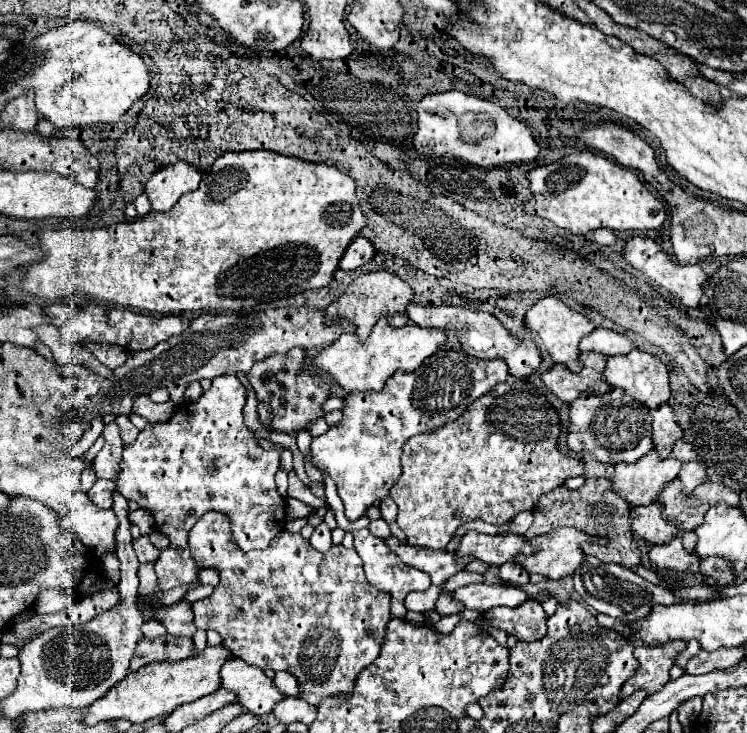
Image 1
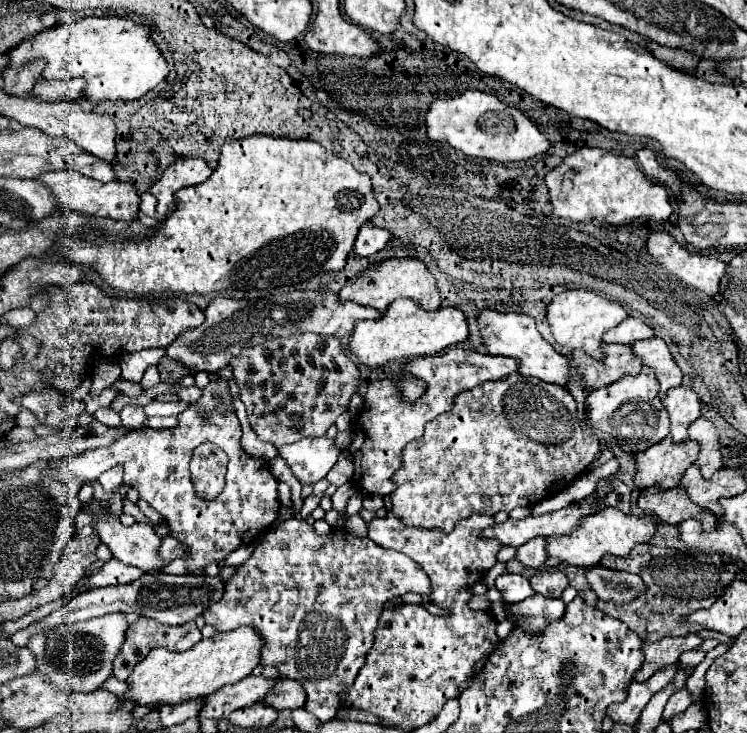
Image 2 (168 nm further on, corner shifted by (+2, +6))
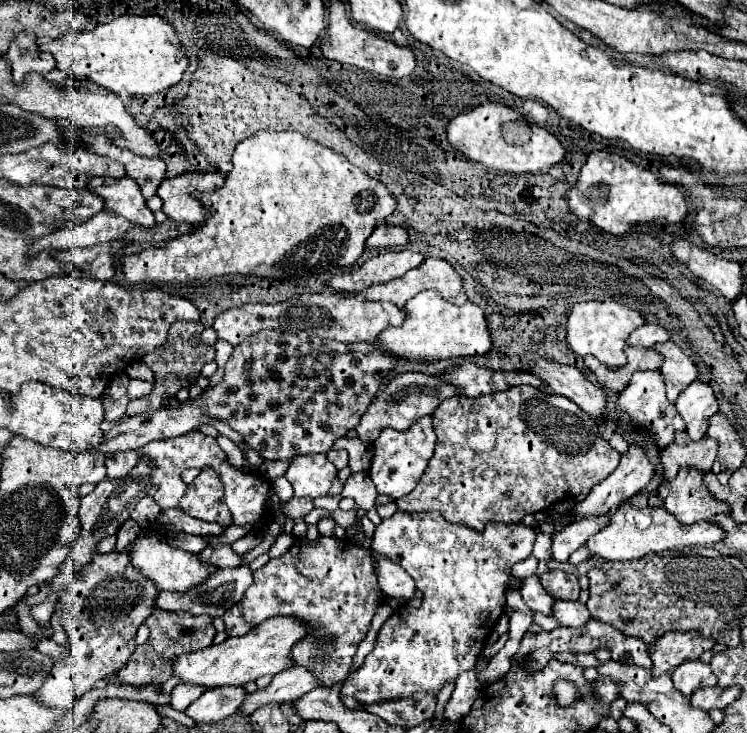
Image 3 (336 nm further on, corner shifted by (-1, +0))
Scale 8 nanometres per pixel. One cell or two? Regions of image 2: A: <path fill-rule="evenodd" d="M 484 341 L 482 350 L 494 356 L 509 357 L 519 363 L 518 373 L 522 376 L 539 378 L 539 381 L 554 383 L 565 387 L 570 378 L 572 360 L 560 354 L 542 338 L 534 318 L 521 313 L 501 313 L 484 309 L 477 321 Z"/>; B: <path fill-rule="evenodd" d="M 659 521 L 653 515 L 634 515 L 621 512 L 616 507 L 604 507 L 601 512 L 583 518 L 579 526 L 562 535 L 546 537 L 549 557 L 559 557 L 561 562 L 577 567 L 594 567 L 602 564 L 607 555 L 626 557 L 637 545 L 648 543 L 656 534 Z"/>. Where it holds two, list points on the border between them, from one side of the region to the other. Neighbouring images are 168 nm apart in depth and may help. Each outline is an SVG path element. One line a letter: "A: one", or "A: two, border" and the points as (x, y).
A: one
B: one

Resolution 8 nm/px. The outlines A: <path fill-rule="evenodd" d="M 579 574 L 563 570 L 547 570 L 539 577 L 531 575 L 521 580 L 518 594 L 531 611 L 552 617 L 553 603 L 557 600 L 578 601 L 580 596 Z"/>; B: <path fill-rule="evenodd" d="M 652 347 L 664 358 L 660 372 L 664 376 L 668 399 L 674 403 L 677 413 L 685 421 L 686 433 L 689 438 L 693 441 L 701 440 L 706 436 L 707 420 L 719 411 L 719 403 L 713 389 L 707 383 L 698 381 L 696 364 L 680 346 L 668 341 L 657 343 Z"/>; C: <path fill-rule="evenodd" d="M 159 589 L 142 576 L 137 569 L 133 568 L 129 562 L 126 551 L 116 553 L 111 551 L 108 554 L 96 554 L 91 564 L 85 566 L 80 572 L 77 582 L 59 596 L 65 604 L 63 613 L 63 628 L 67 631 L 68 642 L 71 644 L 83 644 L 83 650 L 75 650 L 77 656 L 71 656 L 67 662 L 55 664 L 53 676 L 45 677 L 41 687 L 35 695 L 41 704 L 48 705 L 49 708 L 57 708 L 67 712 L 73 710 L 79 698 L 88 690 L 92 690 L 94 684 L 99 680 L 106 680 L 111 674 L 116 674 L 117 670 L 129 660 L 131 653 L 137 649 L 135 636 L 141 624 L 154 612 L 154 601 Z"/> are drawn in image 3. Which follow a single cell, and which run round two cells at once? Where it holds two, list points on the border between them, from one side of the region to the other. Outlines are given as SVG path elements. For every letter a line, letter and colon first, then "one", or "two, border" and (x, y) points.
A: two, border (539, 577), (540, 585), (555, 600)
B: two, border (697, 379), (695, 378), (676, 397), (674, 402)
C: one

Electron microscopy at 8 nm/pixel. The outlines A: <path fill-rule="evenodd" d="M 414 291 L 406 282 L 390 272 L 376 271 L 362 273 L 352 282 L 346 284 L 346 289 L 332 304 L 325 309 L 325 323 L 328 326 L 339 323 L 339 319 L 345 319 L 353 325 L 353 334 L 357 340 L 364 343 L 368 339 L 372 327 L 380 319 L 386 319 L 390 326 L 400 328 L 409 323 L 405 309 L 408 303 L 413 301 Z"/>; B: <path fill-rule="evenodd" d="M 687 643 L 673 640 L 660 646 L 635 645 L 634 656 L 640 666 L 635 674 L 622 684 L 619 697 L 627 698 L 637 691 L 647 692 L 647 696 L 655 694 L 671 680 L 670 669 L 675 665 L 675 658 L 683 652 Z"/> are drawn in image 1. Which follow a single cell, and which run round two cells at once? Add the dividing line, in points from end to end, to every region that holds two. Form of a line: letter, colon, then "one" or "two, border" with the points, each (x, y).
A: one
B: one

